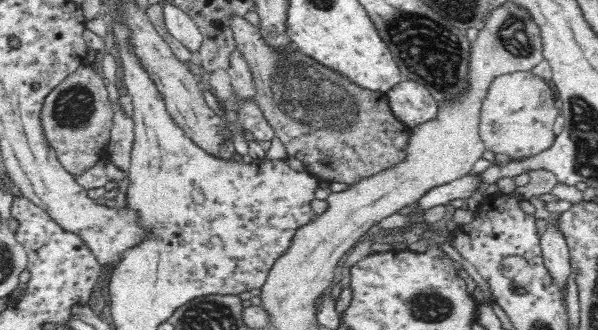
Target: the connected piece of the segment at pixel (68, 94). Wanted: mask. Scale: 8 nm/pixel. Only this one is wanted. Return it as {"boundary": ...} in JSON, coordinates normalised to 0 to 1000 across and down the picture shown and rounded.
{"boundary":[[[134,200],[74,303],[67,336],[70,394],[102,503],[124,536],[139,533],[176,479],[191,376],[189,312],[177,242],[151,200]]]}

